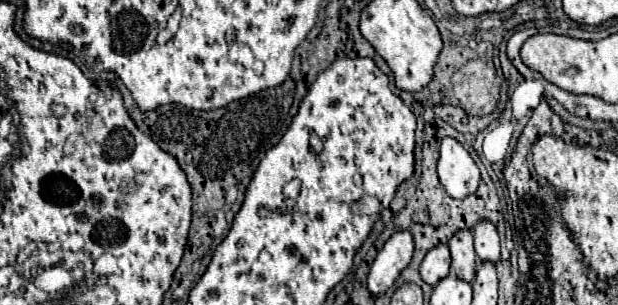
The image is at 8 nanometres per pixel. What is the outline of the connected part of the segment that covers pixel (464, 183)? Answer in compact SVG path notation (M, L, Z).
M445 137L441 143L437 173L447 195L453 199L465 199L473 195L481 181L479 167L465 151L465 147L453 137Z

